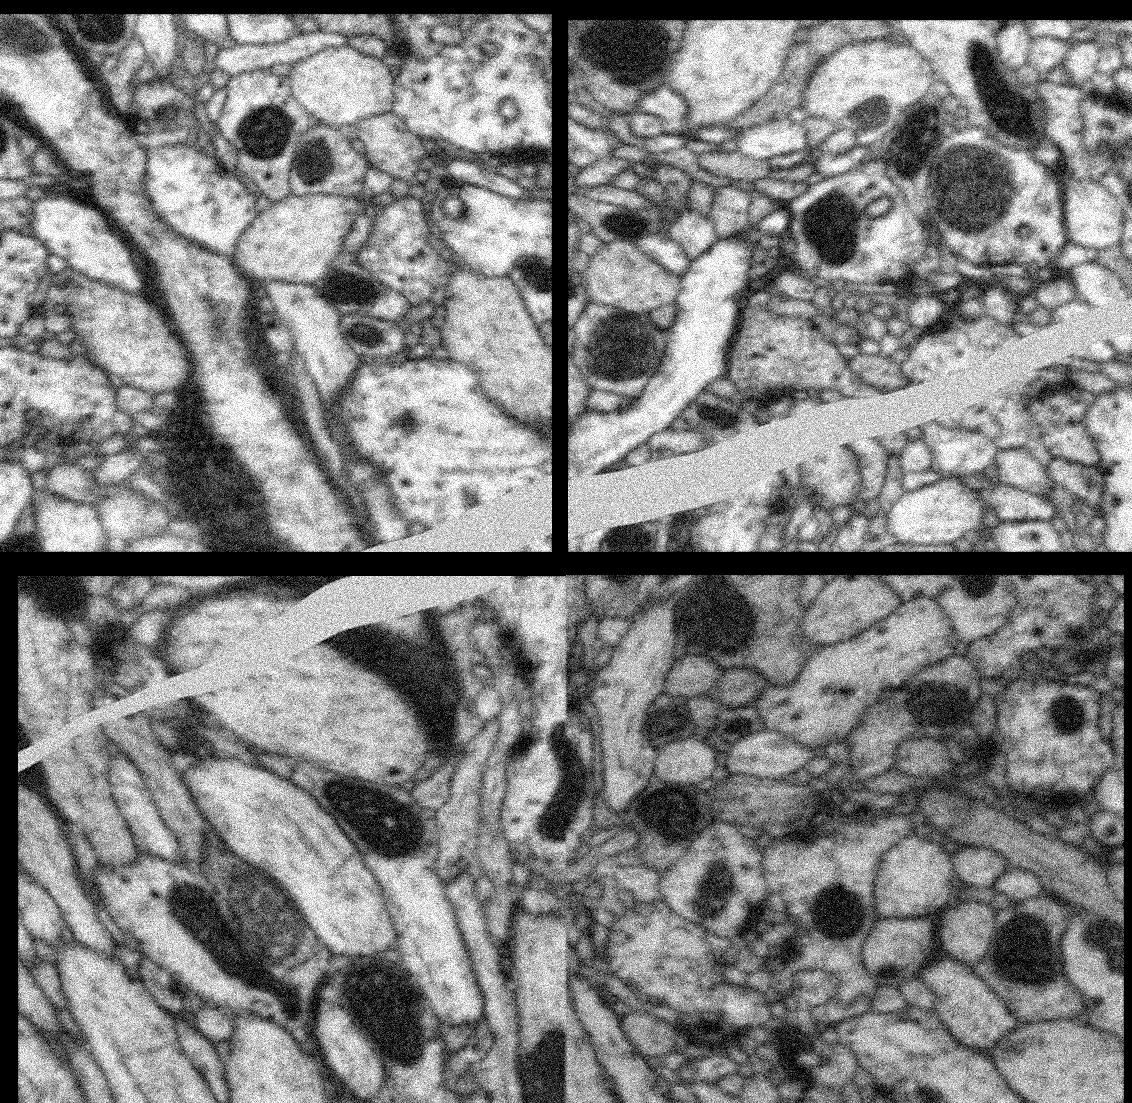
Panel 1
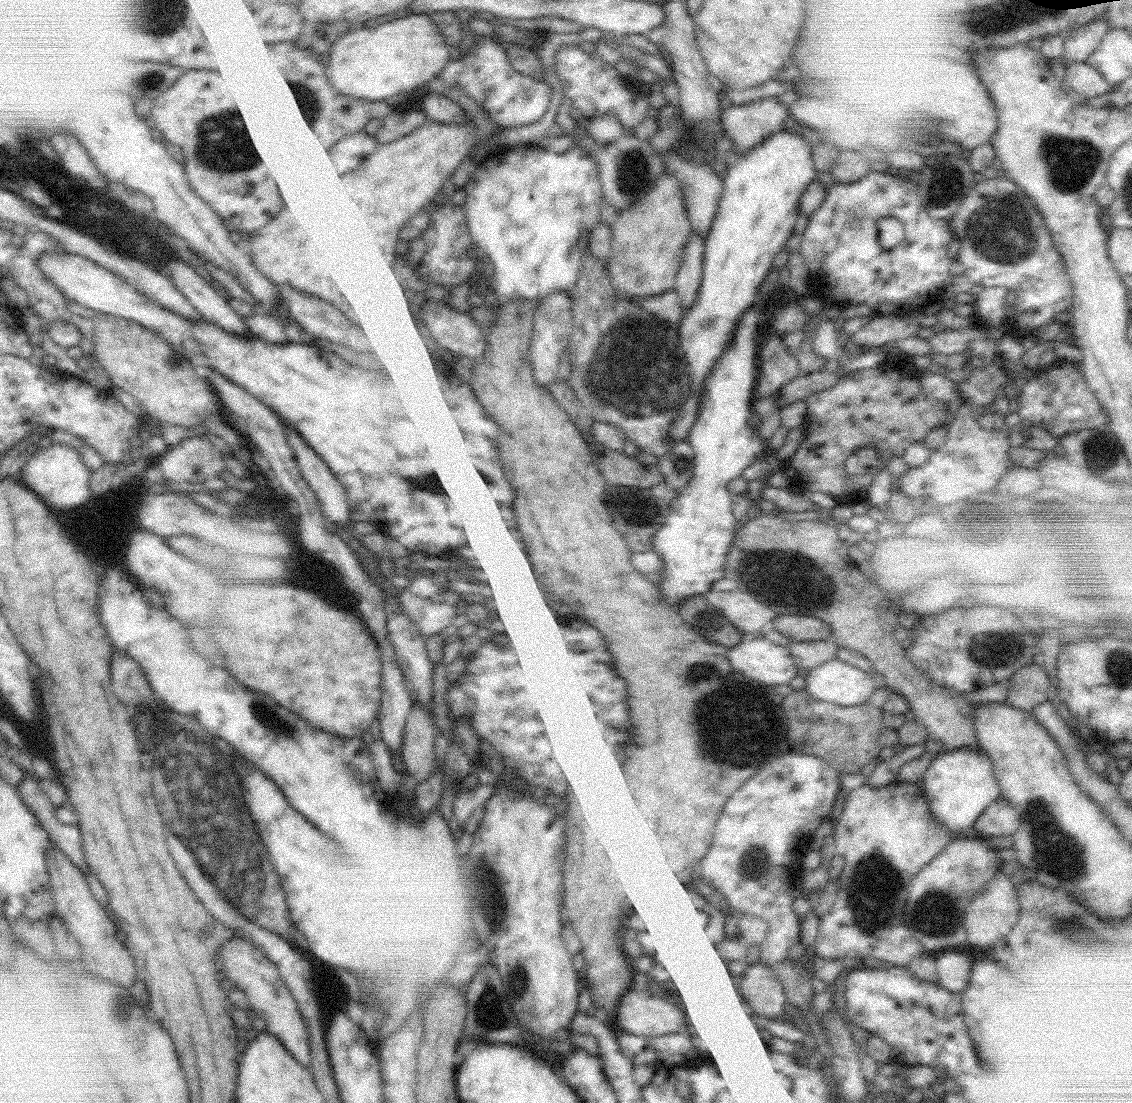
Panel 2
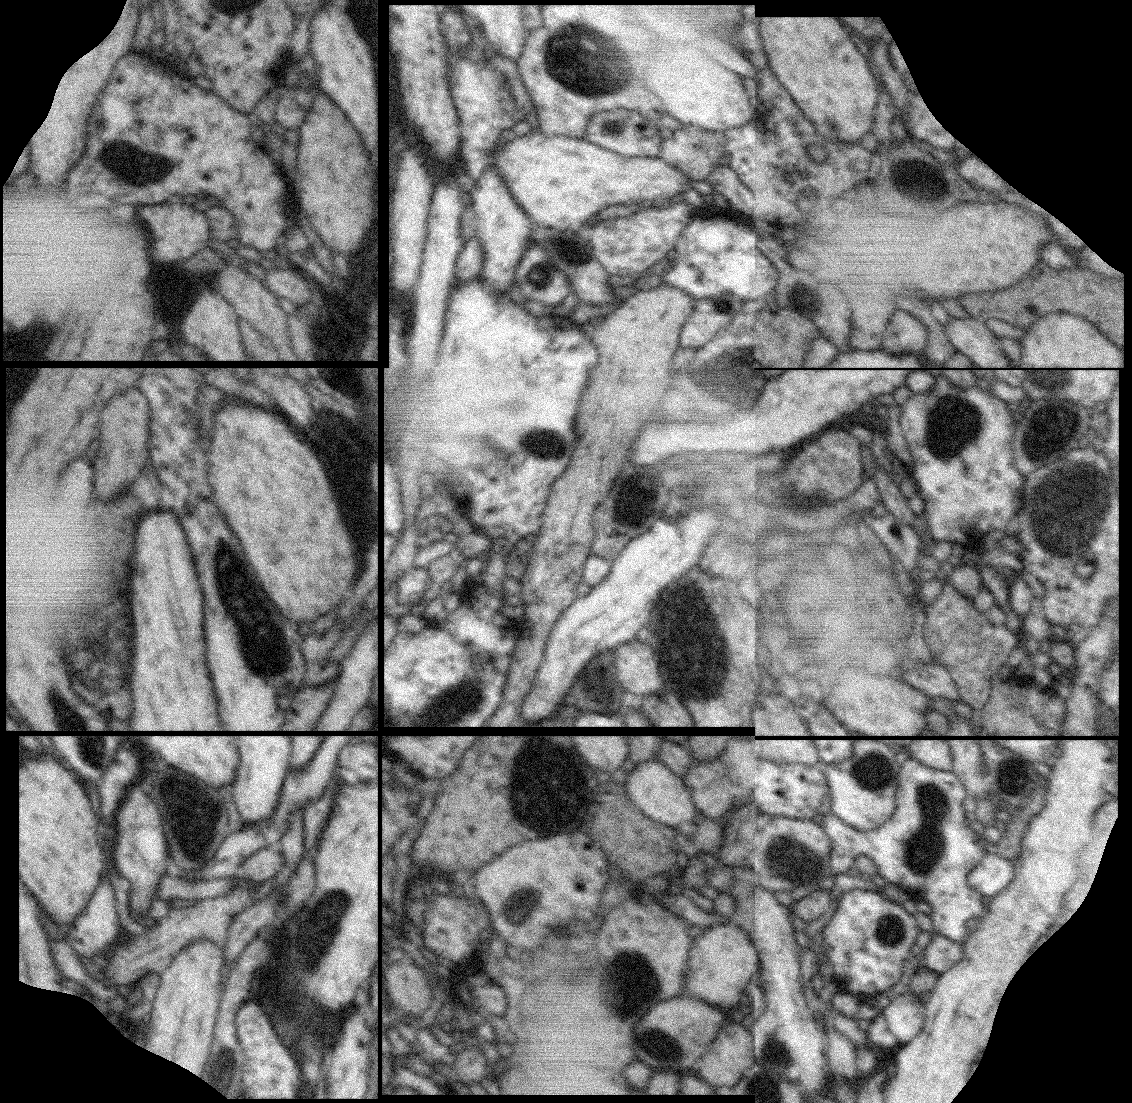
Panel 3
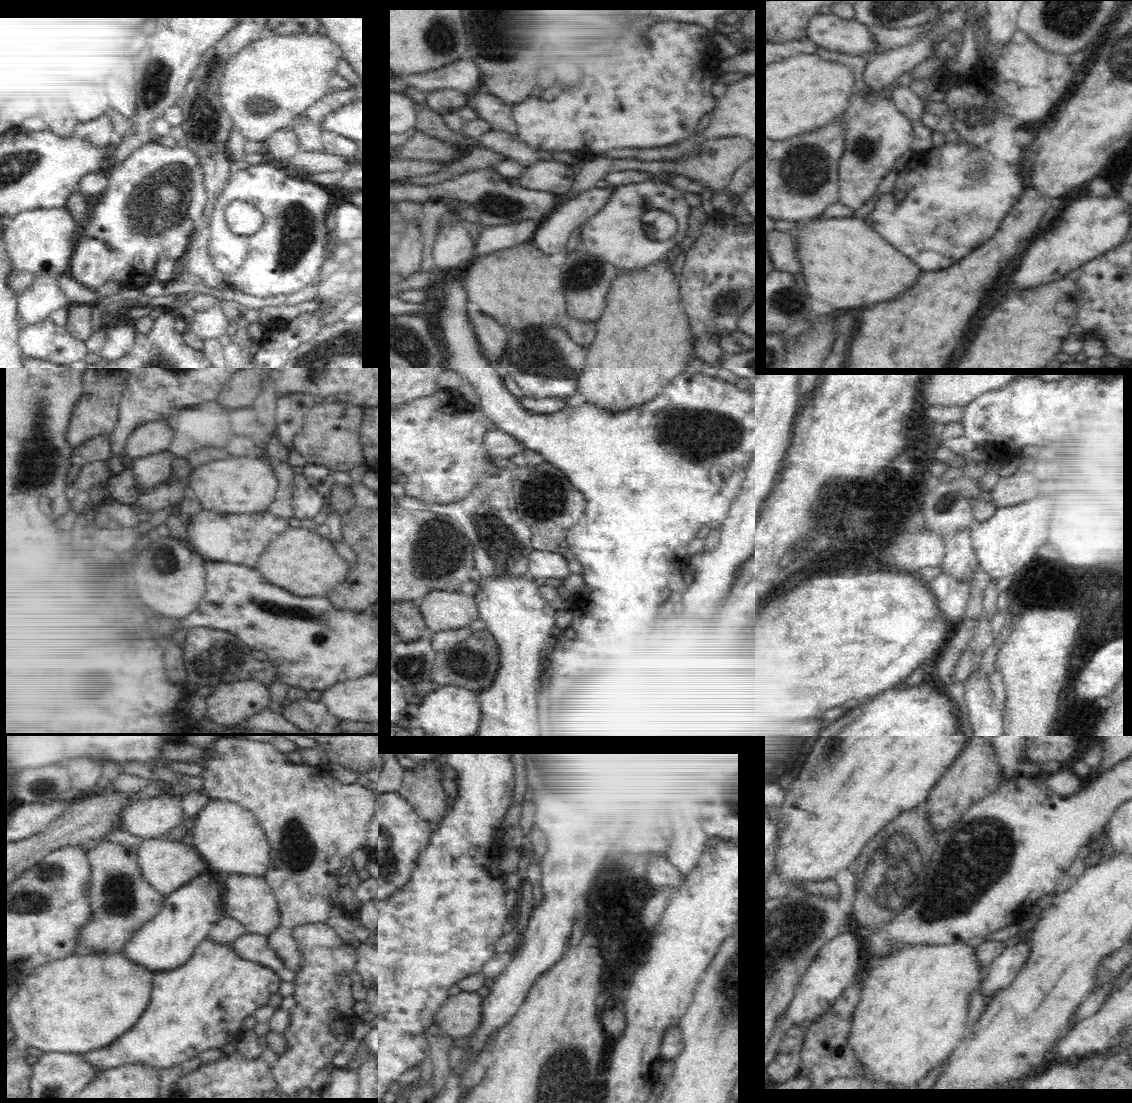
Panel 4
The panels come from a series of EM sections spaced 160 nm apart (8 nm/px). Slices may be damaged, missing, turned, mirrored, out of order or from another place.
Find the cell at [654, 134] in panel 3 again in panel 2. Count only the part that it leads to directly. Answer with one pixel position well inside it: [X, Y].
[346, 155]

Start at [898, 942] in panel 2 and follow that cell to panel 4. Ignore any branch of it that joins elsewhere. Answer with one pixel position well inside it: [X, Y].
[311, 822]

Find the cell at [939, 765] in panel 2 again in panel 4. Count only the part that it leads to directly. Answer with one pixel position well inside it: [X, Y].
[227, 837]

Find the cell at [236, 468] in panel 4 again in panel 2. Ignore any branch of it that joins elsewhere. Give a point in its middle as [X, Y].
[969, 463]

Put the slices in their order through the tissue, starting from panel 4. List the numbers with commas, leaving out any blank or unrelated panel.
4, 1, 3, 2

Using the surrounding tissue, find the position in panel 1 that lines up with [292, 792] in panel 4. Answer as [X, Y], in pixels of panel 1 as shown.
[838, 840]

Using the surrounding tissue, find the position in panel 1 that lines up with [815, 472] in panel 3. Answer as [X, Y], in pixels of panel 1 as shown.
[767, 357]

